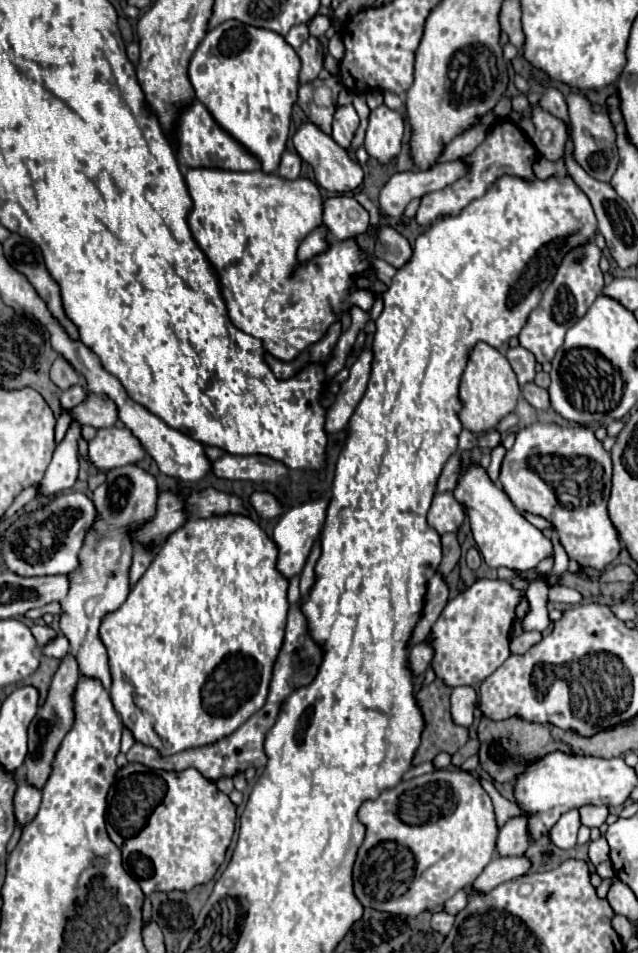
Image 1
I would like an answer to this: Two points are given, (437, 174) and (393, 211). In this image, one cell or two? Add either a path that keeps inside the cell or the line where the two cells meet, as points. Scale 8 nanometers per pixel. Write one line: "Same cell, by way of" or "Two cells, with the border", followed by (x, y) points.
Same cell, by way of (403, 187), (398, 210)

